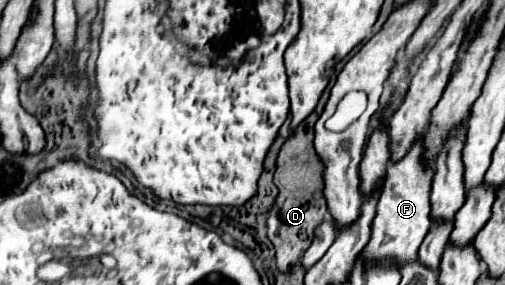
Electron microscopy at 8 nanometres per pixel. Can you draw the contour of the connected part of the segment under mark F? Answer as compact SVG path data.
M426 134L418 136L418 144L406 152L406 156L398 164L390 164L390 172L386 172L386 180L382 186L382 196L378 200L376 218L372 222L372 236L362 256L366 260L382 260L396 258L398 264L406 260L414 260L418 254L418 246L422 244L426 232L430 230L430 180L434 180L434 168L426 168L426 160L422 160L422 140Z

